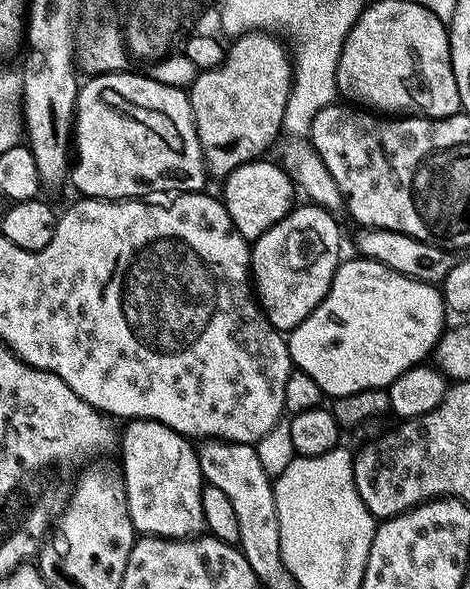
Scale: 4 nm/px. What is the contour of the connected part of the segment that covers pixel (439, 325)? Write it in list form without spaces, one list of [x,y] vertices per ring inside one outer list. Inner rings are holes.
[[[346,258],[339,263],[330,283],[330,289],[323,297],[321,303],[298,327],[288,332],[287,335],[289,355],[293,358],[294,368],[307,373],[307,377],[312,377],[318,383],[322,393],[329,397],[346,395],[347,393],[359,393],[359,389],[371,389],[372,387],[388,388],[390,383],[397,380],[403,373],[407,373],[407,369],[424,364],[432,356],[433,348],[437,346],[437,340],[441,338],[447,327],[447,322],[445,323],[445,315],[447,316],[445,299],[434,284],[412,279],[403,273],[395,273],[395,269],[387,269],[387,265],[376,263],[370,259],[352,258],[349,260]]]

